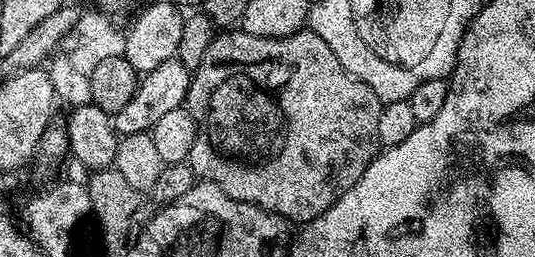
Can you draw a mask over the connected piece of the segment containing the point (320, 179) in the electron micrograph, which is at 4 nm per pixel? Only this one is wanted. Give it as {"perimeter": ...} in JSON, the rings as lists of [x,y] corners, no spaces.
{"perimeter":[[[239,28],[217,33],[210,48],[206,48],[206,56],[202,56],[200,63],[191,71],[191,76],[192,83],[188,89],[186,108],[192,113],[192,119],[196,122],[196,135],[188,153],[187,163],[192,167],[193,174],[197,179],[213,182],[218,188],[222,188],[226,196],[280,214],[288,219],[289,223],[307,224],[322,212],[326,212],[326,208],[333,206],[360,179],[362,172],[366,172],[366,168],[378,153],[378,116],[382,109],[380,97],[376,95],[374,88],[370,88],[370,84],[346,72],[338,56],[330,52],[330,44],[326,44],[326,40],[322,40],[322,36],[318,36],[310,28],[299,30],[285,38],[263,38],[245,34]]]}

